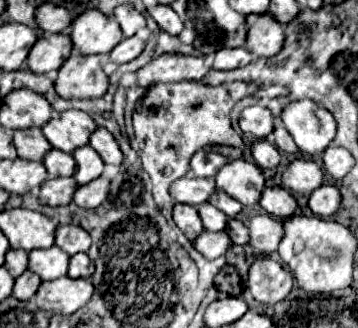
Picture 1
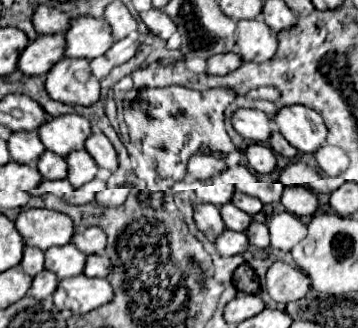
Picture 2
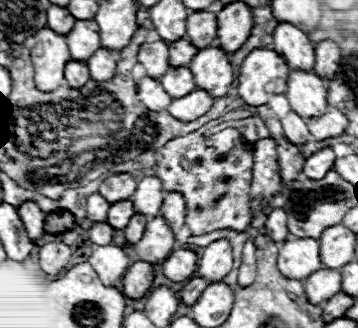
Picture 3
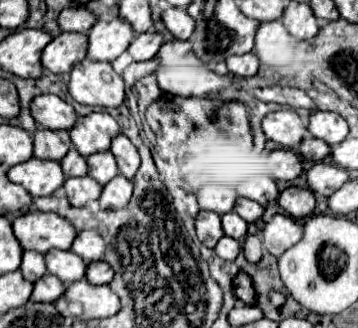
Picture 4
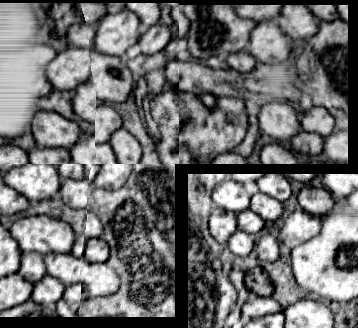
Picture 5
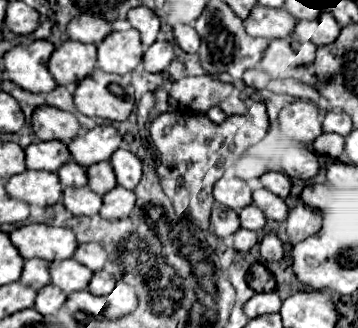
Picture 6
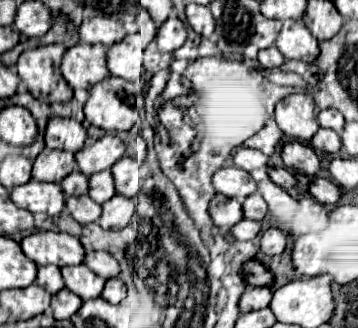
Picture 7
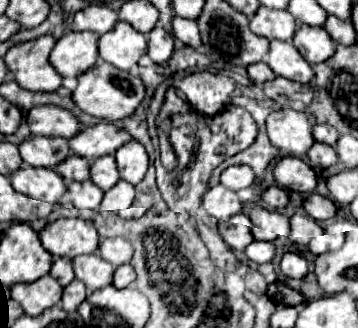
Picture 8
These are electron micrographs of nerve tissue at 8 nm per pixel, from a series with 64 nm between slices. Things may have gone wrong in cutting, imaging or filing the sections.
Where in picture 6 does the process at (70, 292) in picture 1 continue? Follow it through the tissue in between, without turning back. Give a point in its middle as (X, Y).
(84, 314)

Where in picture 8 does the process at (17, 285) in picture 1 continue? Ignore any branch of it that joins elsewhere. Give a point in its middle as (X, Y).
(76, 292)

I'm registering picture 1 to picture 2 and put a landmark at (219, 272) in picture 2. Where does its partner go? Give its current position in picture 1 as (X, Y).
(207, 274)

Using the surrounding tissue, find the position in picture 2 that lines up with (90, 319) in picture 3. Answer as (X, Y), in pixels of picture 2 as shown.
(348, 247)

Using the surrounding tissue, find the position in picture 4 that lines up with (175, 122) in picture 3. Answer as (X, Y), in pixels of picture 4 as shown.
(137, 169)

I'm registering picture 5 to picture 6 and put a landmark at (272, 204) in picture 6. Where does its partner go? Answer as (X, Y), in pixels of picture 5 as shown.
(275, 208)

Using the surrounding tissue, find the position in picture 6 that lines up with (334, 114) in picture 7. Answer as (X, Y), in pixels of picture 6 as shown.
(342, 121)

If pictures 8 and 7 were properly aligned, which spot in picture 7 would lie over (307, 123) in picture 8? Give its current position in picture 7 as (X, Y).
(315, 110)

